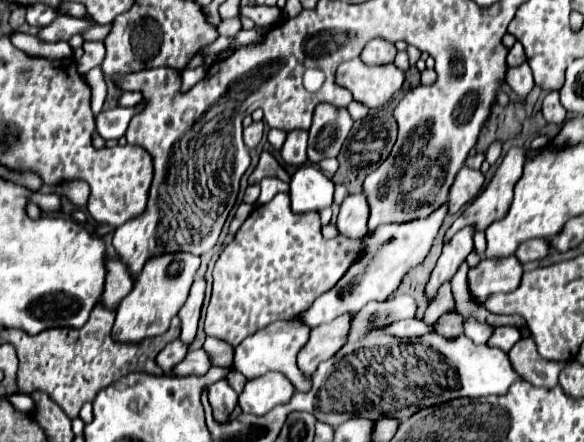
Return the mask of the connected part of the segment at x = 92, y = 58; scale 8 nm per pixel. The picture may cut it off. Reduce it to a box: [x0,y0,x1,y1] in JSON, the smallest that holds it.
[77,41,105,75]

